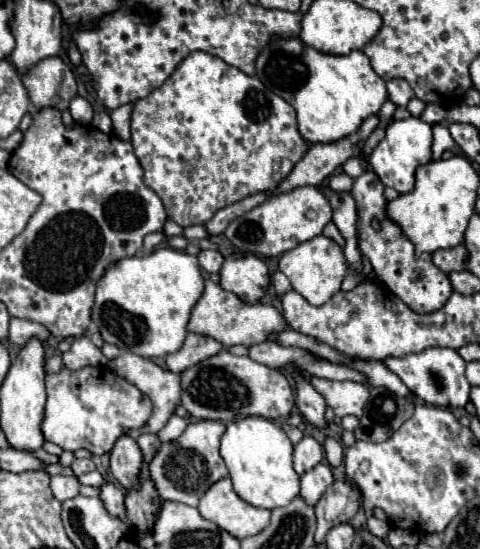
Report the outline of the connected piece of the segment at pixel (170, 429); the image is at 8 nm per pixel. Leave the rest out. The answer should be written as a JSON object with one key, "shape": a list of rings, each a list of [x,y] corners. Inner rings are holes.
{"shape":[[[173,415],[173,417],[169,419],[169,423],[167,423],[157,435],[159,435],[159,439],[161,439],[163,443],[165,443],[165,441],[175,441],[185,429],[187,429],[187,421],[185,421],[185,418]]]}

